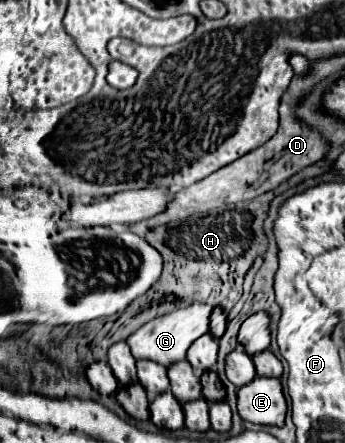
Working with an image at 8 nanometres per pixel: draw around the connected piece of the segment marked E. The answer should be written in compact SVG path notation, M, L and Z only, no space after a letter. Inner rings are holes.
M255 376L237 392L237 410L245 422L261 426L283 426L287 404L277 378Z

